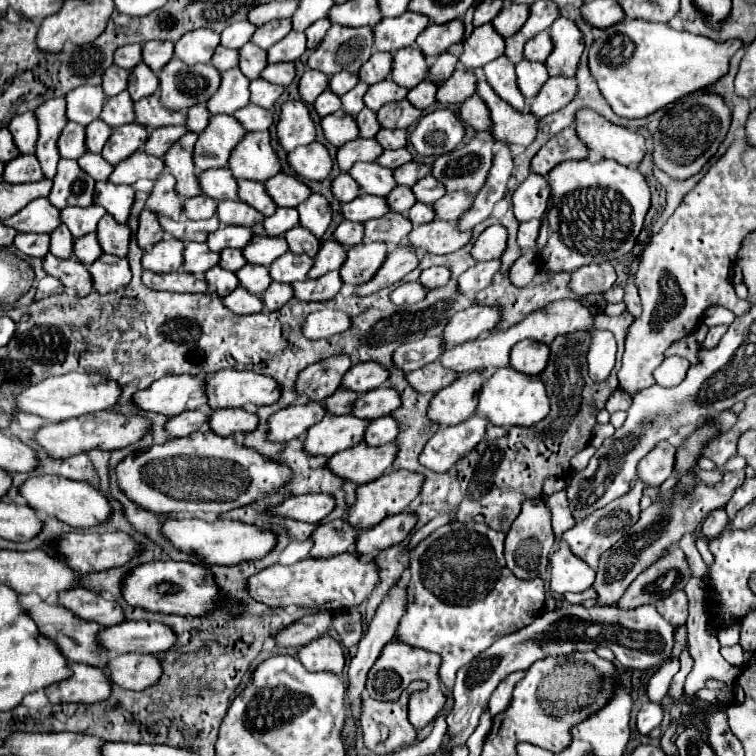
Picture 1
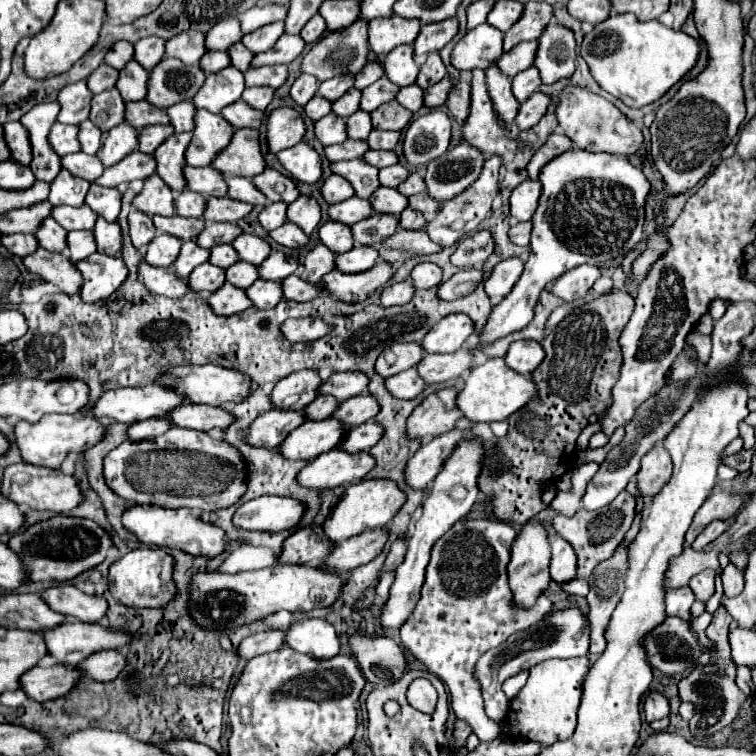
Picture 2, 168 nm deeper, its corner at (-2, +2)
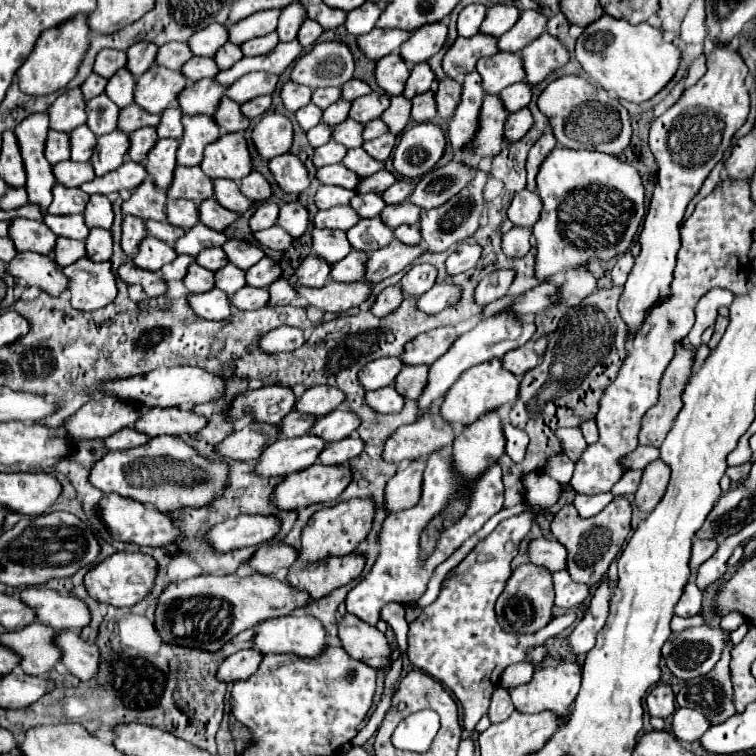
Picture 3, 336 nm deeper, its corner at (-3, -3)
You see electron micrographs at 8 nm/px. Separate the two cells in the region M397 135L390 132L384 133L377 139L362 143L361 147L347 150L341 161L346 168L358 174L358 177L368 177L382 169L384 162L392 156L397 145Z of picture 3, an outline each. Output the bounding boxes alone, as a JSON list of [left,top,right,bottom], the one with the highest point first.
[[361,132,397,162],[341,147,385,177]]

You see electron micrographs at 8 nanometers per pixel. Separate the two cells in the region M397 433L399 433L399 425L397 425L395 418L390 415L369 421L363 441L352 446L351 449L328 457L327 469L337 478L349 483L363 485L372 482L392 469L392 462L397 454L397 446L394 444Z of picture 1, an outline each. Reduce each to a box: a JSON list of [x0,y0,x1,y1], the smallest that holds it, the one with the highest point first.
[[363,415,399,447],[327,441,397,485]]

